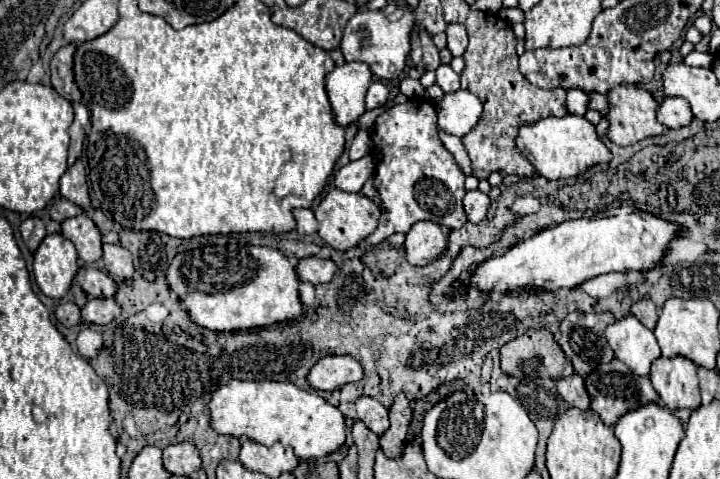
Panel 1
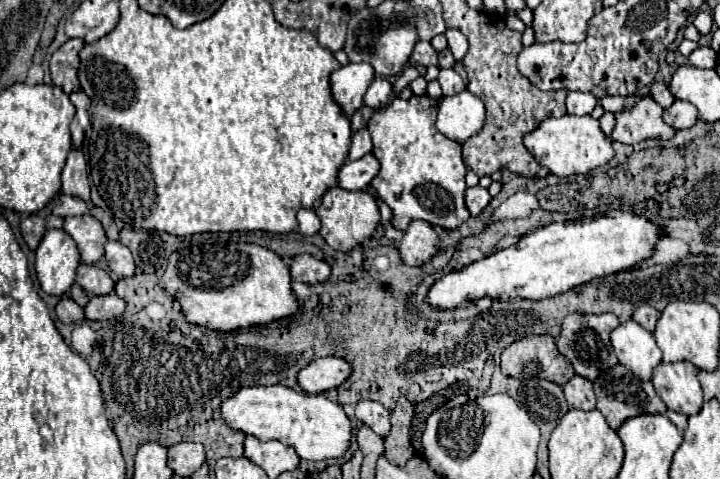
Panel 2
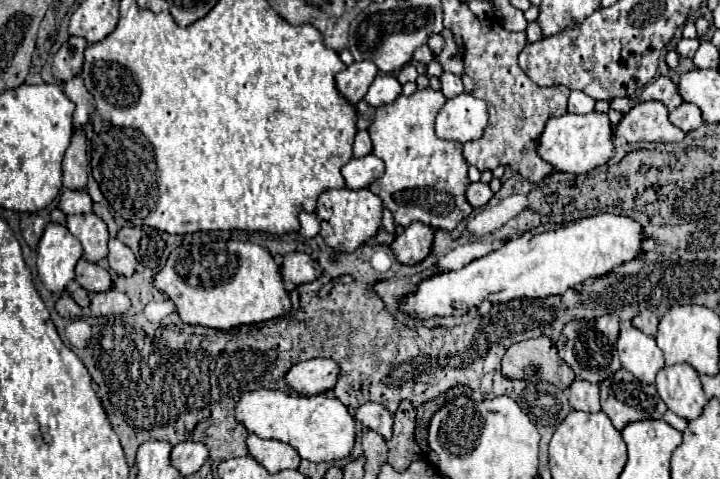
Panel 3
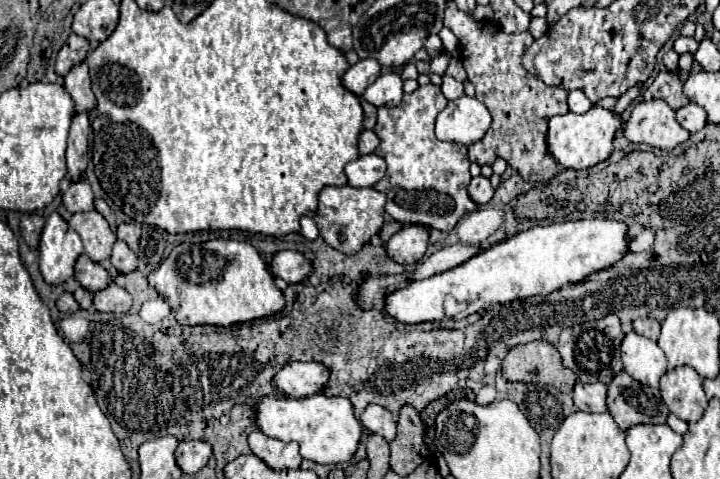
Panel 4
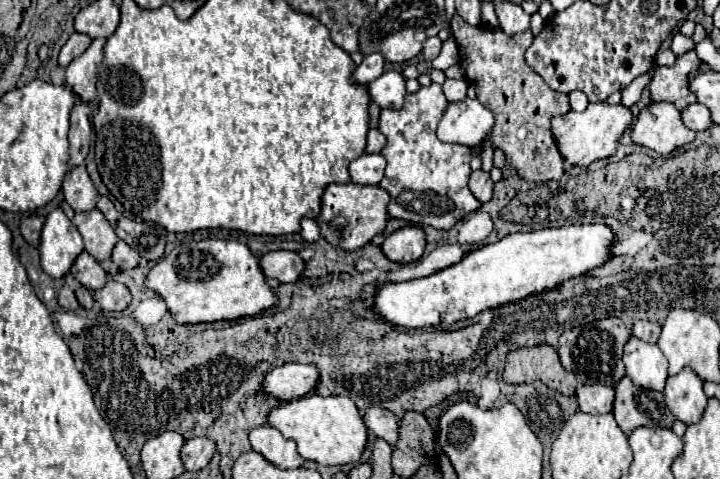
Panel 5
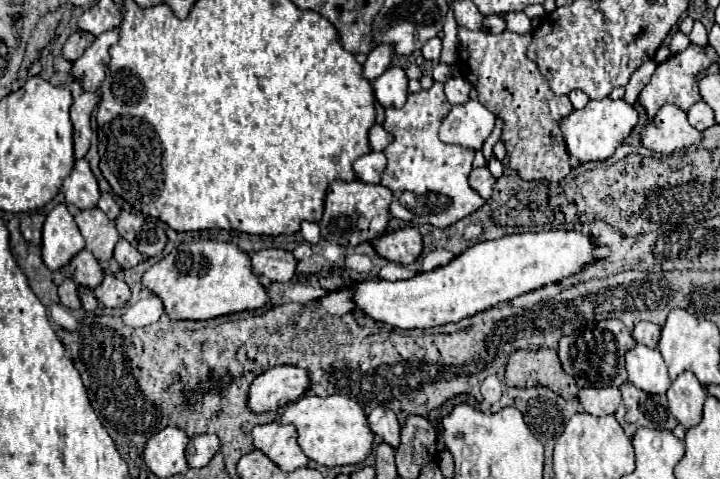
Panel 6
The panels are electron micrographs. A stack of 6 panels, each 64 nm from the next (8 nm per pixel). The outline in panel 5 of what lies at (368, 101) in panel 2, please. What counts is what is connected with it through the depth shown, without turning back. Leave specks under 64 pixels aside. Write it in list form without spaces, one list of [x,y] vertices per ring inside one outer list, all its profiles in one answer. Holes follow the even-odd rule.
[[[388,70],[378,80],[368,84],[368,92],[372,102],[376,102],[380,108],[400,108],[406,96],[406,80],[402,72]]]

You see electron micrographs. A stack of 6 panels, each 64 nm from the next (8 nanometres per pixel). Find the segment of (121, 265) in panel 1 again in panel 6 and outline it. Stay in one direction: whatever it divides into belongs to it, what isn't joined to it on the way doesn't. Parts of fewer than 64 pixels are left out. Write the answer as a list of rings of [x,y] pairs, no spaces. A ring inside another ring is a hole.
[[[122,238],[114,248],[114,260],[122,268],[132,268],[132,266],[138,266],[144,260],[144,256],[136,248],[132,248],[132,244],[128,244],[128,240]]]

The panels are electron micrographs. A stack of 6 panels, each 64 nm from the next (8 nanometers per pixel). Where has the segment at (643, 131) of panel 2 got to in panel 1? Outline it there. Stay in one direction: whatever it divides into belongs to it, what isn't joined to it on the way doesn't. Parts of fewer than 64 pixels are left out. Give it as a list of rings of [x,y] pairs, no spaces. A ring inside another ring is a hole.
[[[634,84],[618,86],[608,94],[608,100],[608,138],[614,144],[628,146],[648,136],[660,136],[668,132],[668,128],[656,120],[658,102],[646,90]]]

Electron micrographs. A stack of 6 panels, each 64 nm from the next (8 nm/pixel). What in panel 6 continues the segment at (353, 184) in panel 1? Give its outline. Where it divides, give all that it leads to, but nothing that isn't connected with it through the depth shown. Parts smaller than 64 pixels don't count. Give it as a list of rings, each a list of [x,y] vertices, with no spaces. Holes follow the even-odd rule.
[[[370,152],[366,156],[360,156],[354,162],[356,178],[362,182],[368,182],[368,184],[378,184],[384,168],[386,168],[386,156],[382,152]]]

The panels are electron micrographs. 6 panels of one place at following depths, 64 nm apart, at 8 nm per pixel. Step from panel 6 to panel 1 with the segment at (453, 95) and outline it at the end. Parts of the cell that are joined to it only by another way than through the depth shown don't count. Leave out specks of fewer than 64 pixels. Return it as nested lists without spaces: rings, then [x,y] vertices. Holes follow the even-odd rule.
[[[440,64],[436,68],[436,84],[442,88],[444,94],[456,92],[456,90],[460,90],[460,76],[450,66]]]

